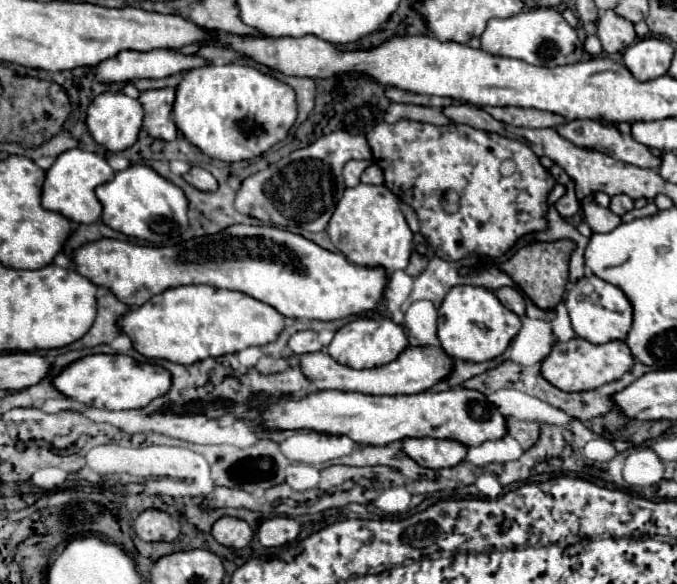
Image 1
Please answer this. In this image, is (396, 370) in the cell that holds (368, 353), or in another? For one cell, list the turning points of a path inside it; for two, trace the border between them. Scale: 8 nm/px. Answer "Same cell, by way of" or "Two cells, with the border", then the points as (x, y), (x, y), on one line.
Two cells, with the border (328, 348), (328, 352), (337, 363), (361, 370), (387, 365), (387, 363), (395, 361), (410, 346)

